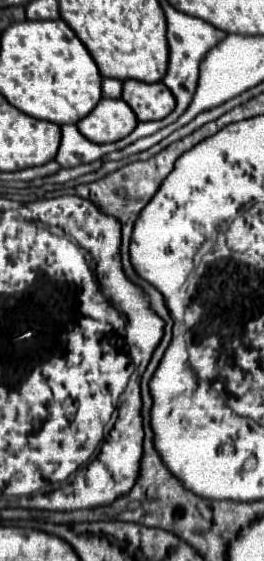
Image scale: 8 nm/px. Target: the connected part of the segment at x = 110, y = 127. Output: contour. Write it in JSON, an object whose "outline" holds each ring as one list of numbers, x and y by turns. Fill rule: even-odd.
{"outline":[[101,99,97,109,77,123,77,129,93,143,103,139,123,139,137,125,135,113,123,99]]}

